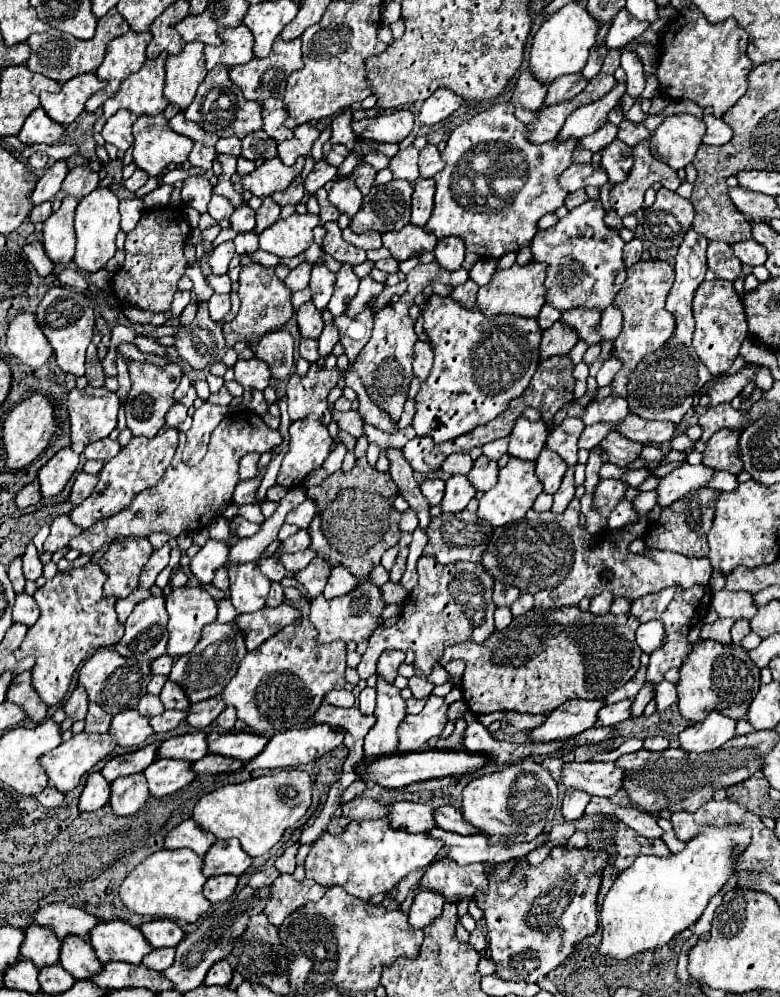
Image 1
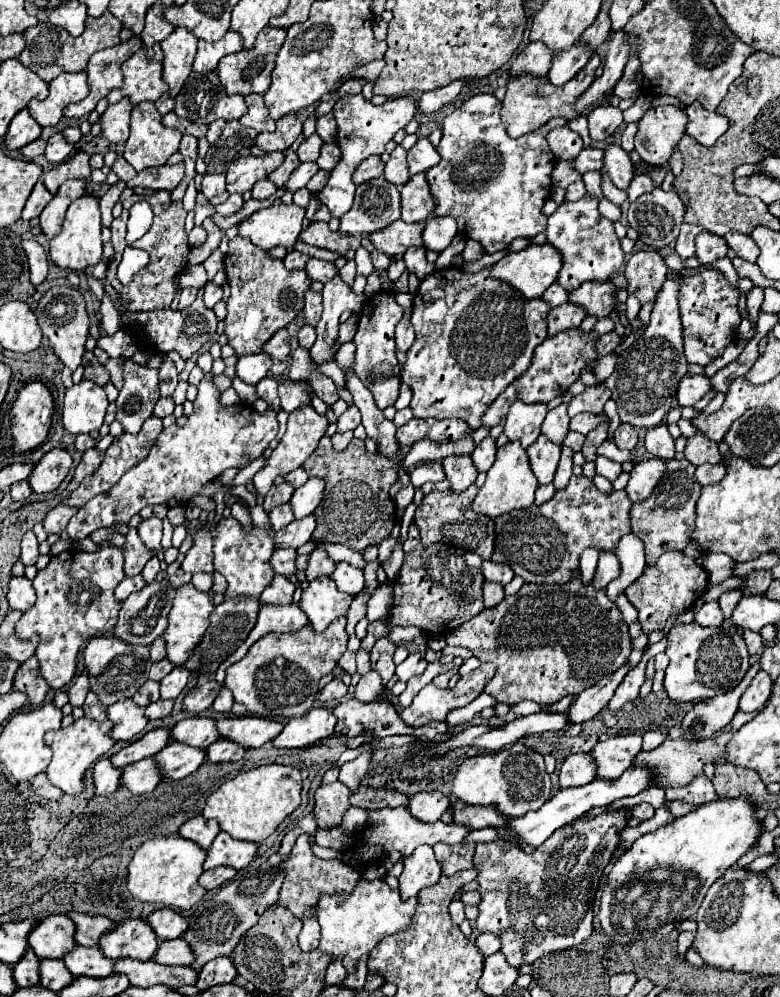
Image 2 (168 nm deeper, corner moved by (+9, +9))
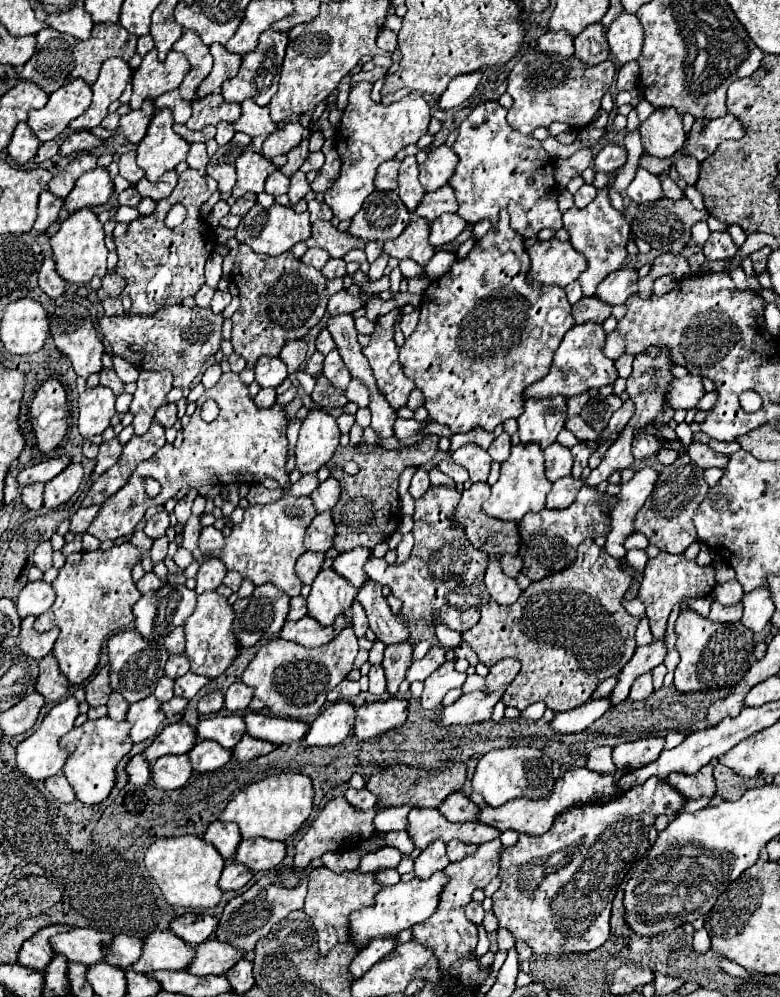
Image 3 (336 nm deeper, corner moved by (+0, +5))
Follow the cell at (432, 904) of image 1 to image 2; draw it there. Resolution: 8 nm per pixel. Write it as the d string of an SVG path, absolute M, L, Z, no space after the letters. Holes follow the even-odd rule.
M431 846L417 848L411 856L405 858L405 870L399 878L399 892L403 900L409 900L419 894L421 888L437 884L441 876L441 866L435 860Z

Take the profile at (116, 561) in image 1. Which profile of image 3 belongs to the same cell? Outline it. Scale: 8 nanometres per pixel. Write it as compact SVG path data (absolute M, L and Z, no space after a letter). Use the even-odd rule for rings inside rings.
M162 536L162 538L154 540L152 550L150 550L150 556L152 556L154 564L158 564L158 562L162 562L166 558L166 554L168 554L168 542L170 542L168 536Z

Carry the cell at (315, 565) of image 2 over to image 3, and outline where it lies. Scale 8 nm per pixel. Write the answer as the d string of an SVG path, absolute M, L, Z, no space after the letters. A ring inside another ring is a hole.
M354 548L350 552L344 552L340 554L336 560L334 560L334 570L344 576L348 582L352 582L352 586L358 590L362 588L362 584L366 582L366 572L364 572L364 564L366 560L372 556L372 550L370 548Z

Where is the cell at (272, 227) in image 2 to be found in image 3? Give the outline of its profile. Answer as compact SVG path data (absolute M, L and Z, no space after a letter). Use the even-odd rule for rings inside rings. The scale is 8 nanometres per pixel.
M256 204L238 224L236 228L236 240L240 244L248 244L254 252L262 252L268 256L278 256L286 250L290 250L294 244L304 242L310 238L310 214L308 212L294 212L290 206L282 206L282 204L272 204L266 210L266 224L262 228L262 206Z

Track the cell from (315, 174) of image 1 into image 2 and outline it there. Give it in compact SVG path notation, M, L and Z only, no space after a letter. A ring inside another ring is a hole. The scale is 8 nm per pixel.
M301 162L301 164L293 170L293 174L291 174L291 178L287 180L285 188L287 188L289 192L295 192L295 190L303 188L317 172L319 172L319 166L317 166L315 162Z

